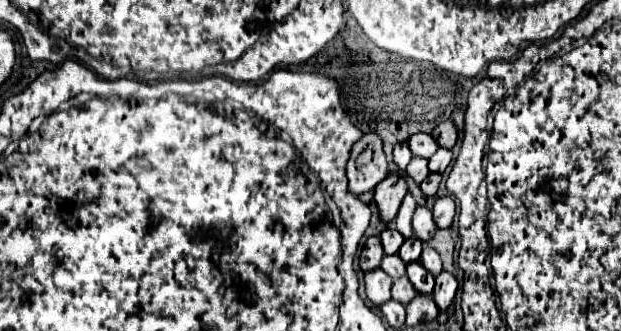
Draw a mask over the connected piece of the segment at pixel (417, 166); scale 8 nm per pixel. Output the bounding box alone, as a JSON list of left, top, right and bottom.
[407,157,429,185]

